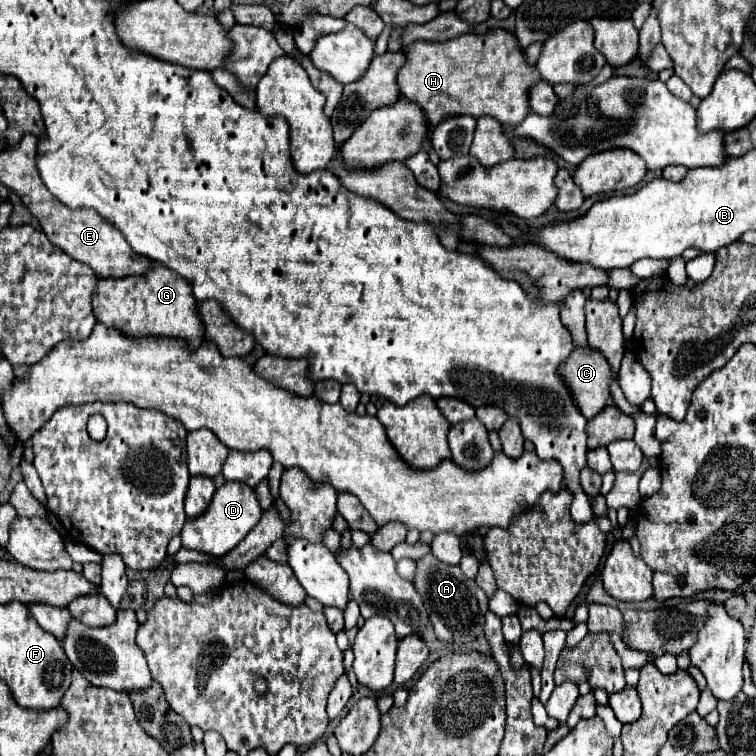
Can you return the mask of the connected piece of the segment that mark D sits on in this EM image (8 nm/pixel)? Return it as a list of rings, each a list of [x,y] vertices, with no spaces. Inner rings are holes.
[[[225,482],[221,488],[215,490],[211,504],[207,510],[197,518],[187,518],[183,530],[181,530],[181,542],[189,550],[197,552],[211,552],[215,556],[223,556],[231,552],[259,522],[263,514],[263,508],[259,506],[255,498],[255,490],[249,486],[243,486],[243,482]]]

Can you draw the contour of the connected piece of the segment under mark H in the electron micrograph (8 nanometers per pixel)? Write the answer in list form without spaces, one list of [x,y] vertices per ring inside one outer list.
[[[491,30],[489,34],[483,36],[475,36],[475,34],[463,34],[445,42],[423,42],[423,40],[415,40],[411,44],[405,46],[405,56],[407,62],[403,64],[403,68],[399,70],[397,76],[397,84],[399,84],[399,94],[409,100],[415,102],[425,118],[427,118],[427,126],[429,130],[433,130],[435,126],[439,126],[443,120],[451,118],[451,116],[473,116],[473,118],[483,118],[483,116],[491,116],[499,122],[521,122],[529,108],[529,86],[539,80],[539,74],[535,70],[535,66],[529,66],[525,62],[525,56],[517,44],[517,38],[507,32],[507,30]]]

